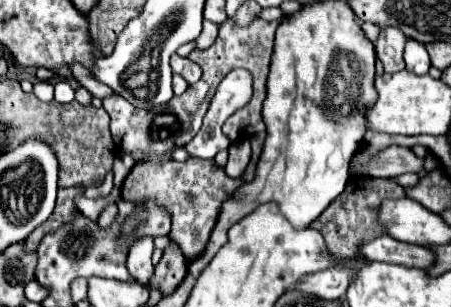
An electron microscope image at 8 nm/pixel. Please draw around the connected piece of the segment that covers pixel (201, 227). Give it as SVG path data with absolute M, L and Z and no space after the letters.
M189 157L183 163L173 159L165 163L137 163L125 177L121 195L125 195L125 199L135 203L145 201L147 197L161 203L171 213L173 219L169 239L173 239L181 247L183 255L189 261L193 261L205 249L205 243L215 225L221 203L227 197L231 197L233 191L241 185L243 185L241 179L231 179L223 167L215 165L213 159L209 161Z

